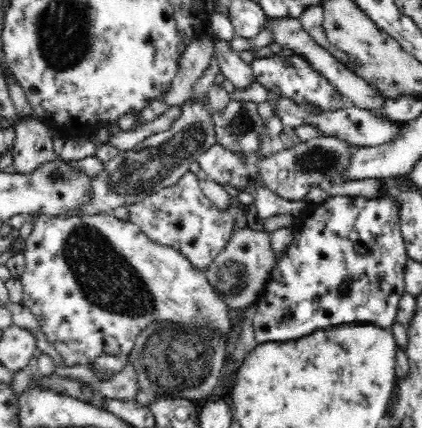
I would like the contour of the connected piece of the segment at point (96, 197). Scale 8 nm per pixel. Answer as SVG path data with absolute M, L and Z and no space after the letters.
M187 102L182 107L181 115L172 126L162 133L154 133L141 140L133 149L123 151L103 164L101 171L91 178L89 197L83 205L65 211L64 217L92 216L112 213L121 205L133 205L145 196L153 195L157 190L173 185L190 169L199 155L215 145L213 122L209 116L208 102Z

